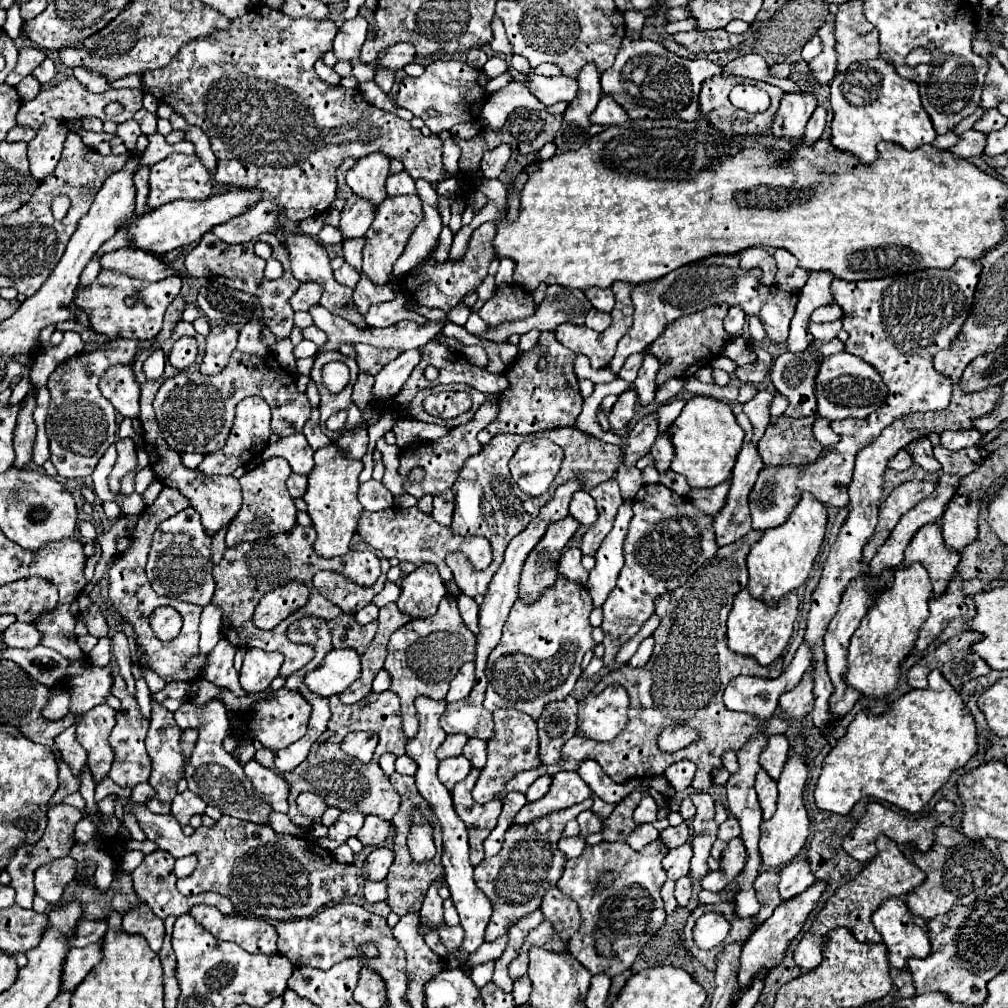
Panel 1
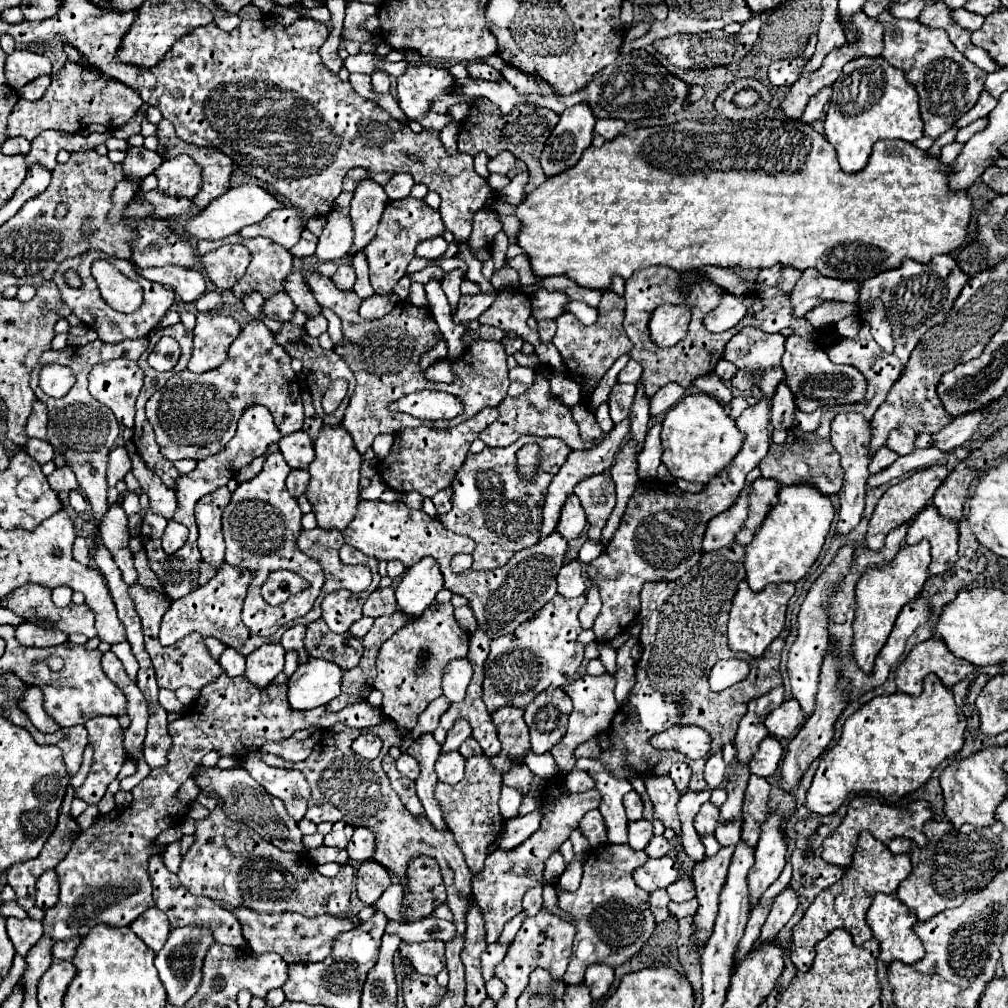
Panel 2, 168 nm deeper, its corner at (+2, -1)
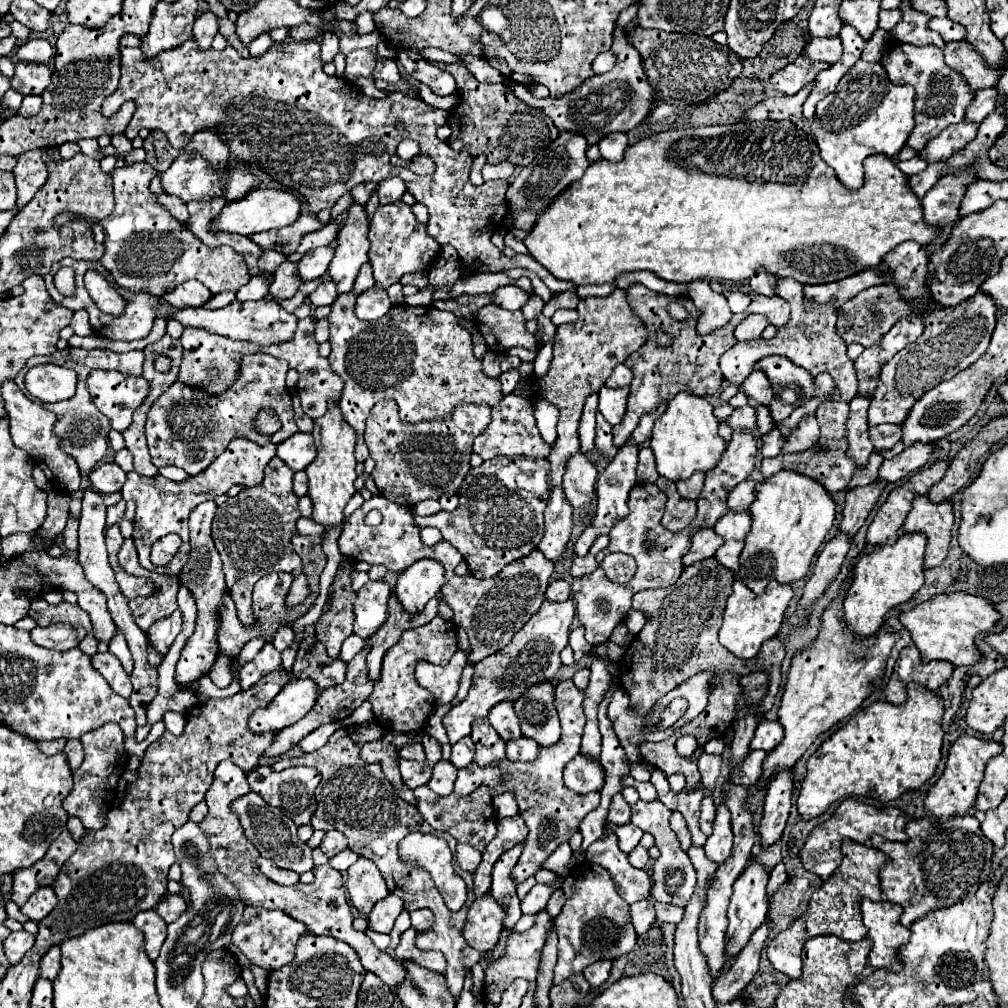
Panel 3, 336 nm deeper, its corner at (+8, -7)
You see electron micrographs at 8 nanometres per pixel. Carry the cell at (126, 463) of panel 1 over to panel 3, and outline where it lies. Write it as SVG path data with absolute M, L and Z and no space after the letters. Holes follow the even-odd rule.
M106 462L106 464L98 466L98 468L94 468L88 478L90 478L92 486L96 486L104 494L120 492L124 482L126 482L124 470L118 464L114 464L114 462Z

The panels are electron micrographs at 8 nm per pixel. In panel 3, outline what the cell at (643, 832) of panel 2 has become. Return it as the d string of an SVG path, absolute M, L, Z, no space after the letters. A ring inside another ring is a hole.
M634 824L614 826L612 830L614 830L616 838L618 838L618 846L620 846L626 854L630 854L630 852L638 846L638 842L640 842L640 838L642 838L642 834L644 834L644 832L642 832L640 828L636 828Z

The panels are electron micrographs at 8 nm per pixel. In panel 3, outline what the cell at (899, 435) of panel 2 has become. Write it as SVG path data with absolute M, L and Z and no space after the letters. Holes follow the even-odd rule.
M878 424L870 426L870 440L876 450L888 450L896 442L900 442L900 426L898 424Z

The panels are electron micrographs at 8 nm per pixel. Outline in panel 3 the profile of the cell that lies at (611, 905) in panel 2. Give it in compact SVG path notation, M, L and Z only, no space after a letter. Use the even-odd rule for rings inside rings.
M592 862L576 864L564 880L562 890L566 892L566 902L562 912L554 918L558 930L558 962L554 968L554 984L560 984L572 974L582 972L600 958L616 960L618 956L628 954L636 944L636 932L632 930L628 916L630 906L620 900L612 878L604 868Z

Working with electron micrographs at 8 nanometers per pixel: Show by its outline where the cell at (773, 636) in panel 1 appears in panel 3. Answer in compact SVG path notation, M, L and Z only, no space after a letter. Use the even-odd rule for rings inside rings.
M740 580L734 582L734 590L728 596L728 604L722 616L722 628L720 628L720 644L736 654L738 658L754 658L762 646L764 640L774 638L782 620L784 612L792 600L792 586L788 584L768 584L764 594L754 594L752 590L746 588Z

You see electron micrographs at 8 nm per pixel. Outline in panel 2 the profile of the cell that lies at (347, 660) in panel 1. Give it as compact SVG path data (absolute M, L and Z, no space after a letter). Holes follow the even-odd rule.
M312 658L288 680L288 702L294 710L310 710L328 704L340 694L342 668L334 662Z

